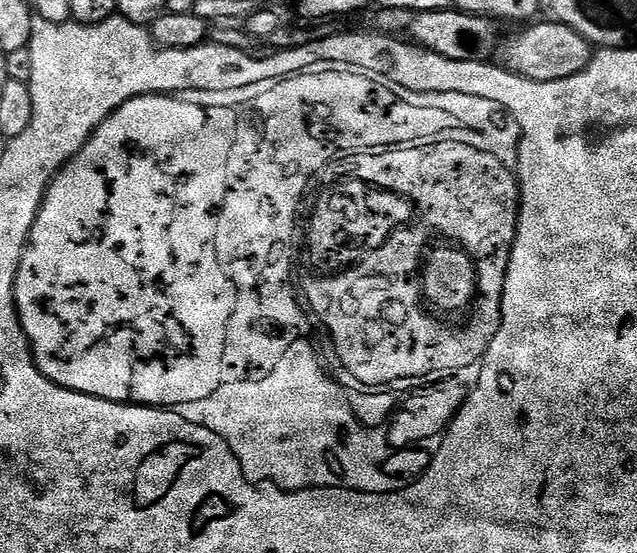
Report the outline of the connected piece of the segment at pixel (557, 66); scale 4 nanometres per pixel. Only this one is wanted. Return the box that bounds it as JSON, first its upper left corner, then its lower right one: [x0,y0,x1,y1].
[503,22,594,82]

